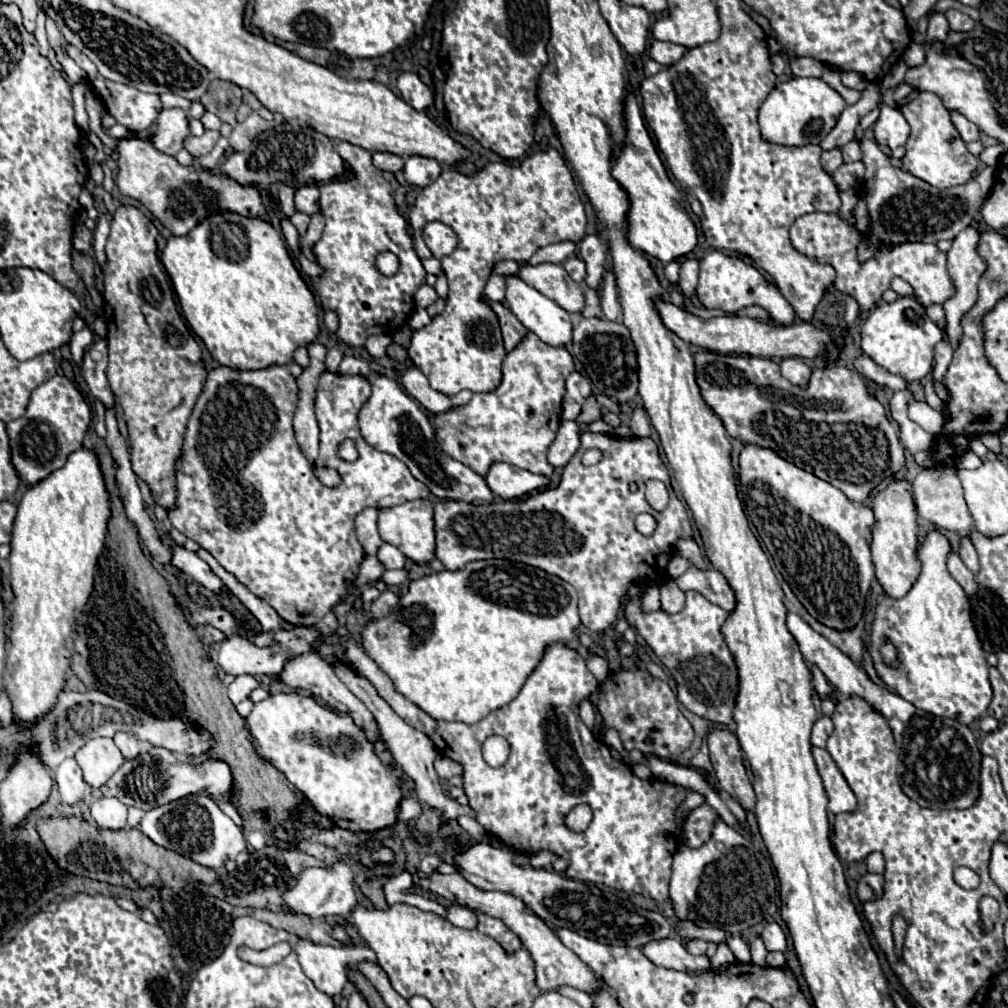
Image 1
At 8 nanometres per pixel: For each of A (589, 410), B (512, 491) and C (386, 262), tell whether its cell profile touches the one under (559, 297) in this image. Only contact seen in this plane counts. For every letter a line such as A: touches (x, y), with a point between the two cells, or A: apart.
A: apart
B: apart
C: apart

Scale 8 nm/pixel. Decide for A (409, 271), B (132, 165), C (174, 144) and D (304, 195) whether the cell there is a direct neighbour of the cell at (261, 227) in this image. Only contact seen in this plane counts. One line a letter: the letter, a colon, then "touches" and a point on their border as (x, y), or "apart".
A: touches (315, 295)
B: touches (215, 212)
C: apart
D: apart

